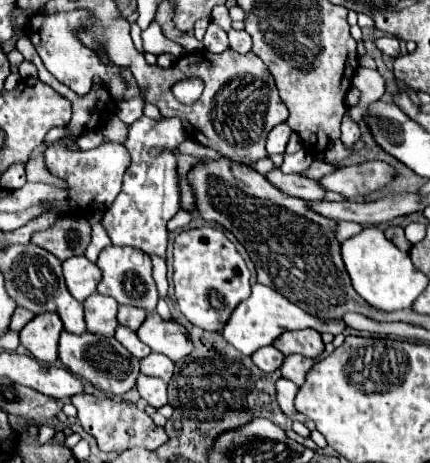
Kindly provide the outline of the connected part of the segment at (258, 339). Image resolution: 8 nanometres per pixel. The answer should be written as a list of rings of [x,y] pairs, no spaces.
[[[261,283],[251,285],[251,297],[241,301],[235,311],[231,313],[231,317],[227,319],[227,325],[223,325],[221,335],[225,337],[227,343],[231,343],[237,351],[241,351],[243,355],[251,355],[255,349],[271,345],[275,341],[275,337],[279,337],[283,331],[289,329],[305,329],[305,327],[313,327],[320,334],[330,333],[334,336],[342,333],[346,328],[343,321],[319,321],[315,317],[311,317],[309,313],[305,313],[303,309],[299,309],[297,305],[289,303],[283,295],[279,295],[275,289],[265,287]]]

